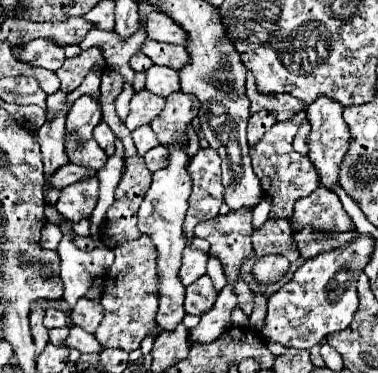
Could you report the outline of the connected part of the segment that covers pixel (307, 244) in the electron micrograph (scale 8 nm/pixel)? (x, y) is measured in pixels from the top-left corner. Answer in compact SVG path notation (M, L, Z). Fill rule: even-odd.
M300 230L294 240L298 242L298 252L302 254L302 258L312 258L320 252L328 252L332 248L340 248L346 242L350 242L352 238L356 238L354 232L346 232L346 234L338 234L334 238L322 238L322 236L314 236L312 230Z

